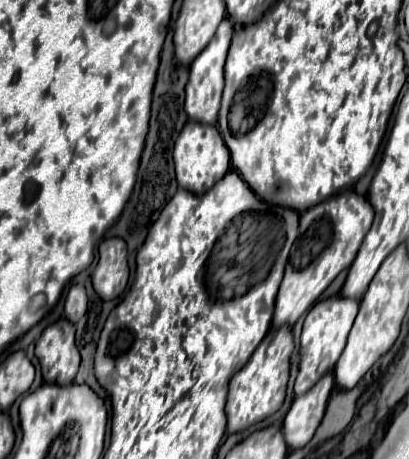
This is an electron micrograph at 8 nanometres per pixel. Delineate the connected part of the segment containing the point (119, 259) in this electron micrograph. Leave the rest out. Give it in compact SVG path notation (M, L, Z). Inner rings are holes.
M107 238L99 244L99 262L91 274L93 288L103 300L117 298L127 288L127 250L121 238Z

